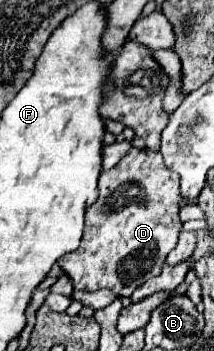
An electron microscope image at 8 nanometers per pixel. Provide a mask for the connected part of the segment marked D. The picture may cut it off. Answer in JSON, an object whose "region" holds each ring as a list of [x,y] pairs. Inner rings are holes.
{"region":[[[134,147],[112,171],[100,173],[98,189],[98,201],[86,211],[80,247],[60,257],[58,265],[78,291],[110,289],[130,297],[134,289],[160,273],[166,255],[178,243],[180,179],[164,165],[160,153]]]}

